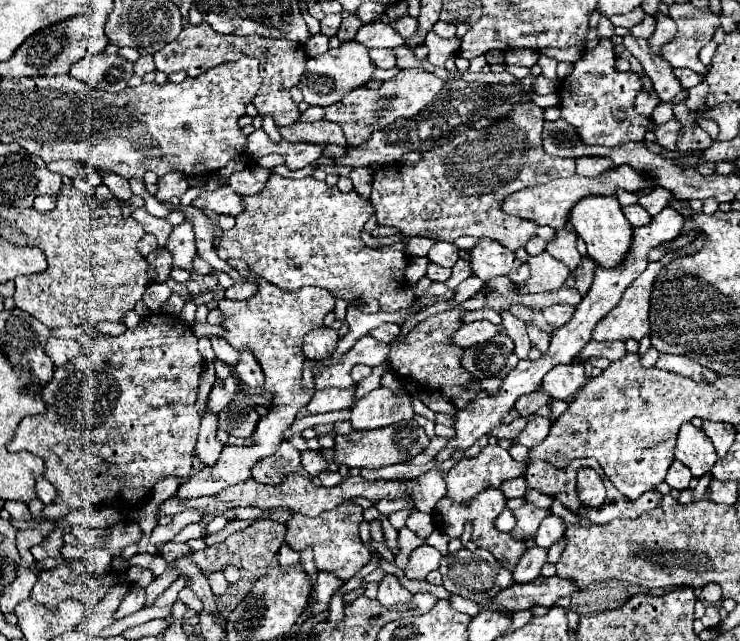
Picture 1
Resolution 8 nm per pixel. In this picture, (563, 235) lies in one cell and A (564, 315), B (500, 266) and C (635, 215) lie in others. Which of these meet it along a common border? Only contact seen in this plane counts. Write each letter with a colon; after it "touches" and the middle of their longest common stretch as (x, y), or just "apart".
A: apart
B: apart
C: apart

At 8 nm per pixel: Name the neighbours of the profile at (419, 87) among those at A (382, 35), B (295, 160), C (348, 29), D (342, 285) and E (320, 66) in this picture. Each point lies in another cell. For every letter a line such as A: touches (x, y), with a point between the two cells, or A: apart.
A: apart
B: apart
C: apart
D: apart
E: touches (345, 94)

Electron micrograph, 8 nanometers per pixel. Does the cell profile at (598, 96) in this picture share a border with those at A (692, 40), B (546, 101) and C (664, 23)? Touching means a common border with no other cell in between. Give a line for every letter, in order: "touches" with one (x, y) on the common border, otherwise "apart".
A: apart
B: touches (558, 97)
C: apart

